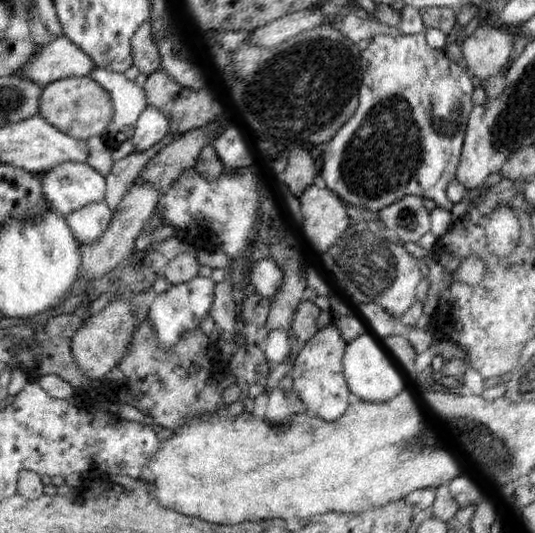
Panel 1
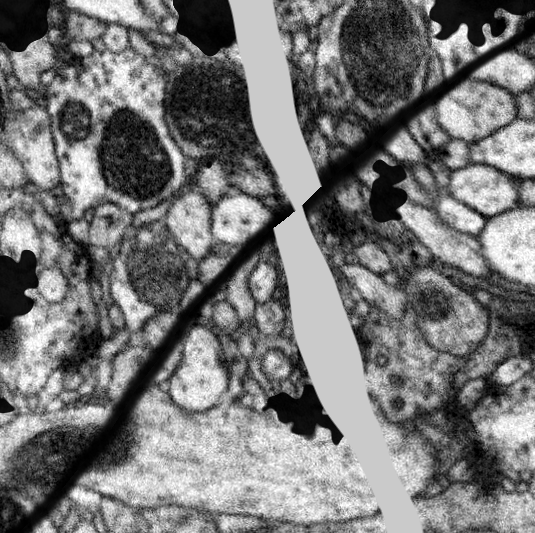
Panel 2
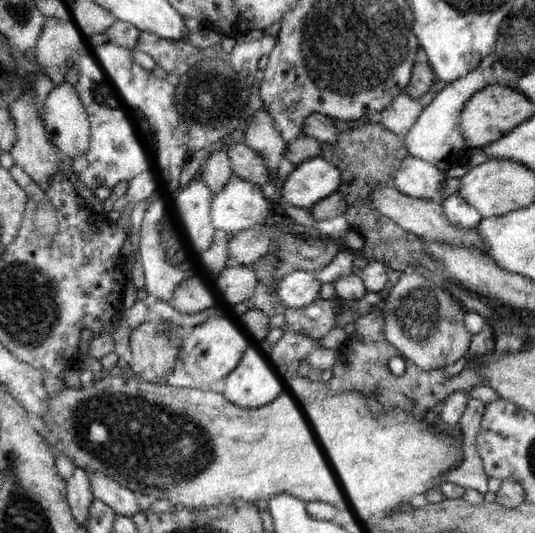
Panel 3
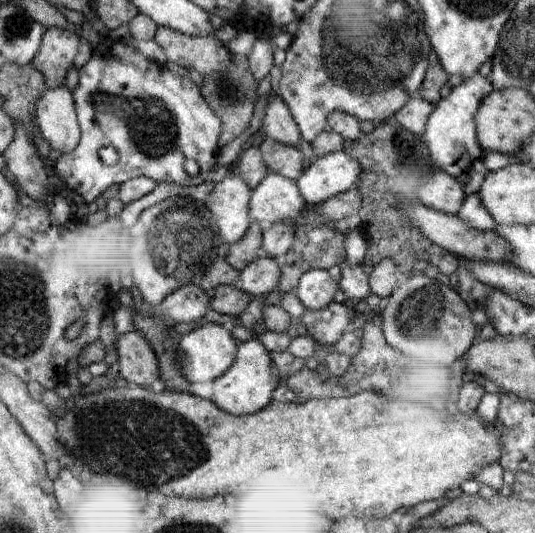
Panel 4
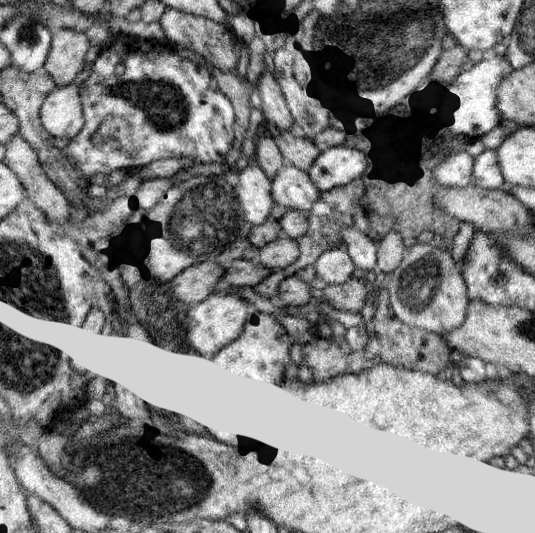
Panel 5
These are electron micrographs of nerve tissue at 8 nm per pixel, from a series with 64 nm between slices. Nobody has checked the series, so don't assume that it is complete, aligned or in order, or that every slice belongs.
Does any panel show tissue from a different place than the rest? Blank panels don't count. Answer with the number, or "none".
none

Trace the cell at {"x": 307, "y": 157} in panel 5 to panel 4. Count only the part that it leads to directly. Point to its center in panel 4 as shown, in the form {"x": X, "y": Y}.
{"x": 287, "y": 161}

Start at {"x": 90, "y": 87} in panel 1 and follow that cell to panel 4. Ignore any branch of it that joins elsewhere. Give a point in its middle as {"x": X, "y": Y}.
{"x": 506, "y": 124}

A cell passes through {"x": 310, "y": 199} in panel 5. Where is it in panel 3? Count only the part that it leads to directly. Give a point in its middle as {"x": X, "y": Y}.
{"x": 241, "y": 206}

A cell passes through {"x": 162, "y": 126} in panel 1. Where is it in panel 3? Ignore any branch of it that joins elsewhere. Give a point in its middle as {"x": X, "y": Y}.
{"x": 419, "y": 179}

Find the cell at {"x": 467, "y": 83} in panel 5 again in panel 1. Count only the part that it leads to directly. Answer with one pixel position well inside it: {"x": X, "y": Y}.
{"x": 128, "y": 102}

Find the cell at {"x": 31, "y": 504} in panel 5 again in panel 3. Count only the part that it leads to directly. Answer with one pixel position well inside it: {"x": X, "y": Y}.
{"x": 81, "y": 495}

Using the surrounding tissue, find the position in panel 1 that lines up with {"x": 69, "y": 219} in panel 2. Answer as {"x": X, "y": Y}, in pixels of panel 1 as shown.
{"x": 447, "y": 209}

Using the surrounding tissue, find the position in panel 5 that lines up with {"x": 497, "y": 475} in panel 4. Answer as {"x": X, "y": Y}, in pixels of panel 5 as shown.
{"x": 519, "y": 449}

